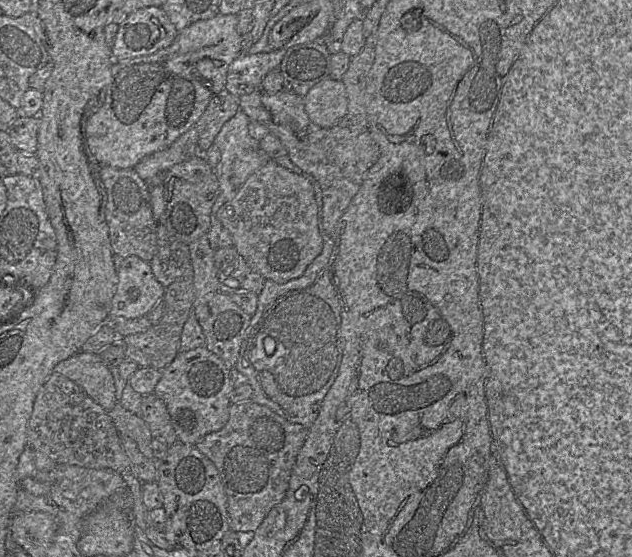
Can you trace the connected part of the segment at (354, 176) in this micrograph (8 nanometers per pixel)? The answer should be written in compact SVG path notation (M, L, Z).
M373 43L365 44L363 50L350 59L347 72L342 77L348 98L348 109L341 121L330 128L322 128L311 121L305 108L304 97L287 91L268 94L263 90L256 90L250 94L238 98L240 109L251 121L265 125L269 133L274 134L287 150L290 160L304 172L312 175L322 191L322 225L327 234L334 236L336 226L342 215L347 210L353 197L357 194L365 173L373 166L380 155L378 144L371 136L365 109L365 92L368 74L375 59L375 47Z

